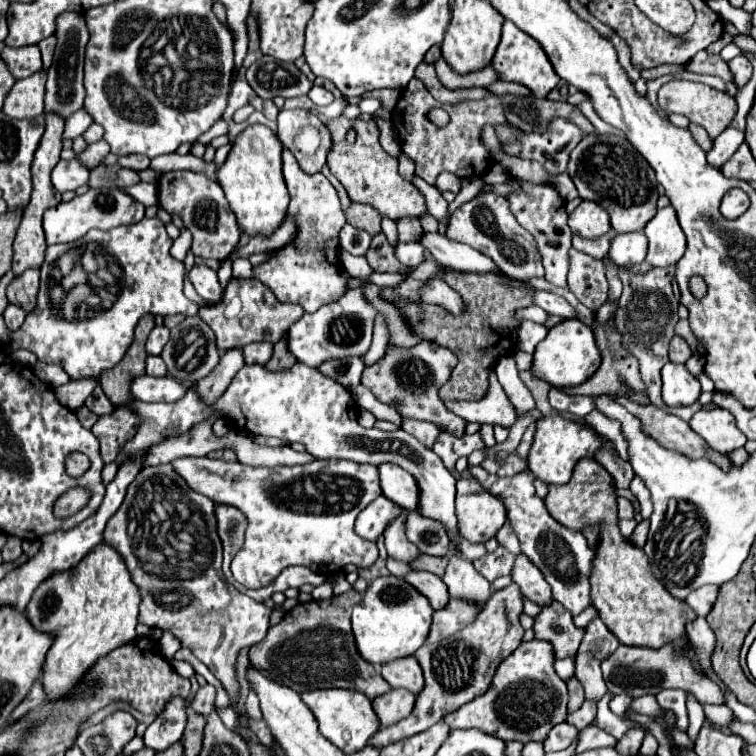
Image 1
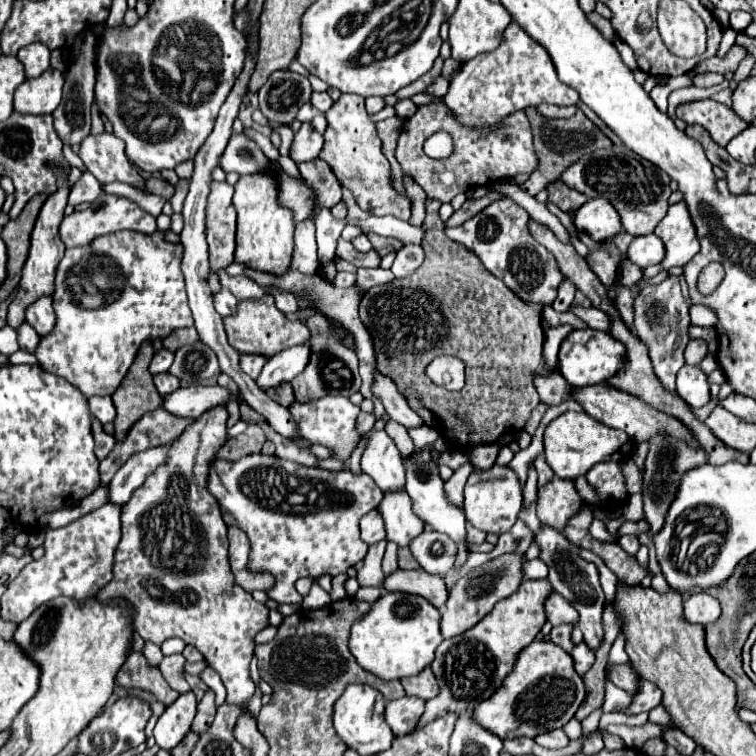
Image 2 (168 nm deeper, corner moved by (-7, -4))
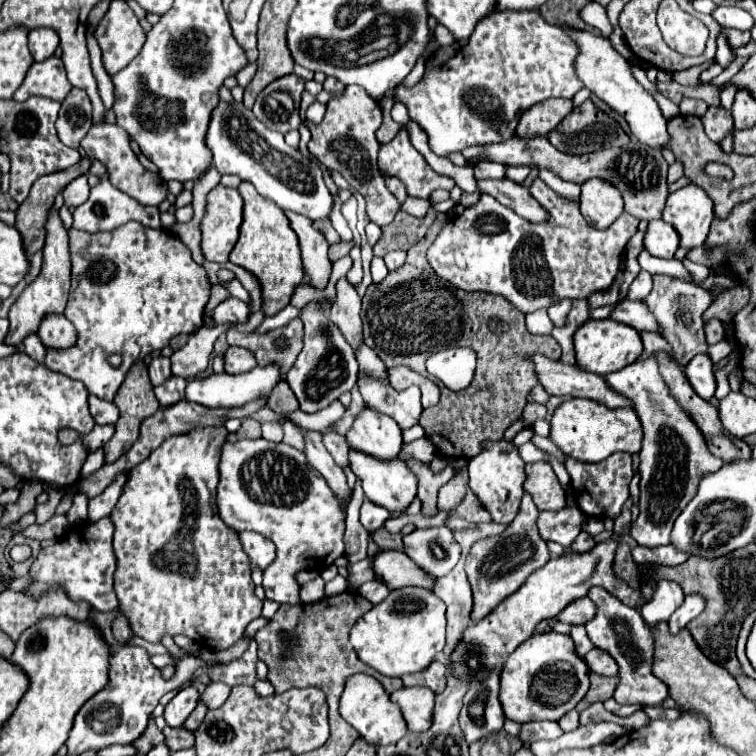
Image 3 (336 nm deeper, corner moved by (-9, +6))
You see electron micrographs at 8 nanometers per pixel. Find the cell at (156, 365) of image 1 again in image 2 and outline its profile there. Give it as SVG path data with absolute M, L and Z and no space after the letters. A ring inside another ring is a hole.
M160 373L154 377L154 385L156 385L160 397L166 397L166 395L170 395L170 391L176 391L180 387L180 381L170 373Z

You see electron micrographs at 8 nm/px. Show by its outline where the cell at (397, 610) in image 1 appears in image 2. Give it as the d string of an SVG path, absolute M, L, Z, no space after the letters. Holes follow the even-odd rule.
M386 593L372 605L370 613L352 625L350 653L362 669L384 681L418 675L432 663L434 651L442 643L438 621L438 609L426 599L410 593Z

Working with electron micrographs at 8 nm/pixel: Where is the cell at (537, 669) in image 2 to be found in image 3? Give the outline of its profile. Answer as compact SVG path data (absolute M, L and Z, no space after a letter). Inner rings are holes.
M556 631L534 633L516 647L502 667L500 703L504 717L516 723L542 721L538 717L550 717L548 721L558 721L586 695L590 687L588 673L588 665L576 655L570 635L560 635Z

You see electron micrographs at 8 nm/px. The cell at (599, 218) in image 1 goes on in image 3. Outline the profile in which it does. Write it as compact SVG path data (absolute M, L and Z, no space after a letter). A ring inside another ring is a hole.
M592 179L582 185L580 213L594 229L610 227L622 213L624 203L620 191L602 179Z

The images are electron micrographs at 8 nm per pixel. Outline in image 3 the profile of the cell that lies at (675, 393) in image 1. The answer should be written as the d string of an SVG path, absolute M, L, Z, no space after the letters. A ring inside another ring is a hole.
M706 353L696 355L684 369L686 379L690 381L692 389L696 391L696 395L700 395L702 399L710 399L714 397L714 389L716 389L716 379L714 379L714 363Z

